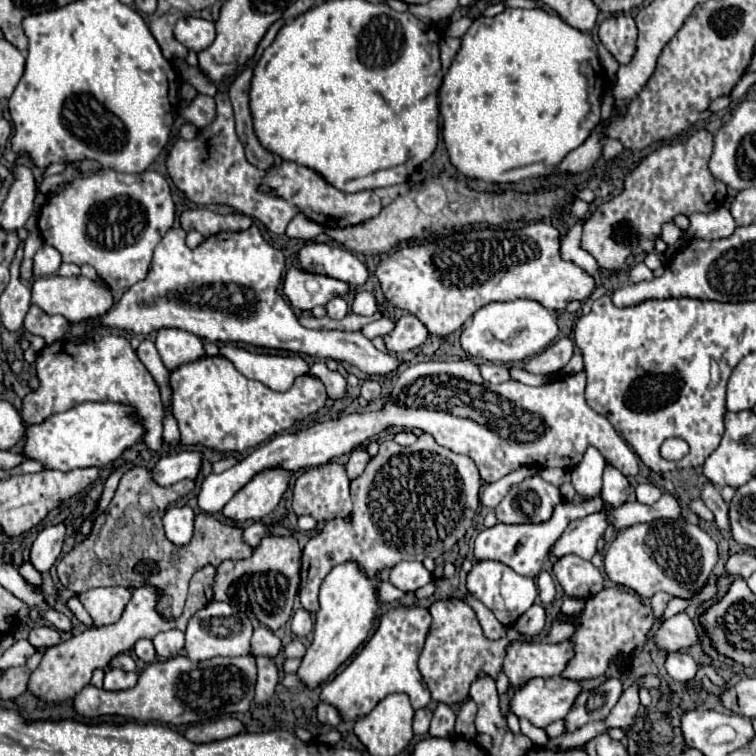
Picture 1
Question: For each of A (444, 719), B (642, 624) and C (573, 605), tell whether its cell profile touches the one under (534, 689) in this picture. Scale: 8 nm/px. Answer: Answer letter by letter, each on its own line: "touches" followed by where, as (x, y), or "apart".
A: apart
B: touches (569, 678)
C: apart

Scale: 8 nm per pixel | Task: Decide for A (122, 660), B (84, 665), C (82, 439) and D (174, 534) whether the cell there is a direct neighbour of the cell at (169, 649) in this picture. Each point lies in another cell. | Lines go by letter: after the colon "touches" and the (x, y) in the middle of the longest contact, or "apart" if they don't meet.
A: apart
B: touches (167, 630)
C: apart
D: apart

